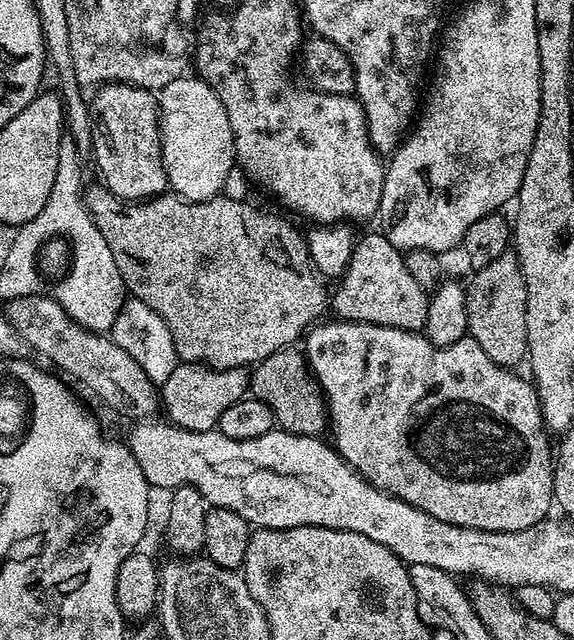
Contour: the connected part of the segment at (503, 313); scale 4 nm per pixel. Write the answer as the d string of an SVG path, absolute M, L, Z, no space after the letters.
M509 250L508 252L503 253L502 256L498 256L493 263L488 264L486 268L477 271L473 277L475 278L472 284L469 284L467 287L467 324L469 337L472 337L495 363L498 363L505 368L516 368L516 365L525 361L528 352L528 333L526 332L526 300L528 297L526 296L525 277L522 276L520 261L517 260L515 251Z

